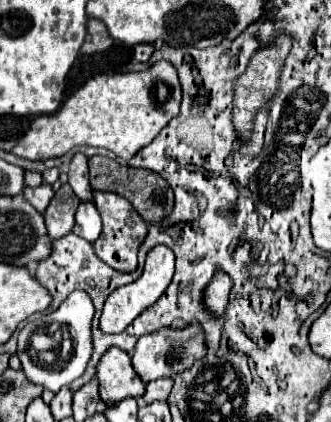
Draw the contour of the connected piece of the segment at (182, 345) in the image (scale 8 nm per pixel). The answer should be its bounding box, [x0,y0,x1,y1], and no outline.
[132,326,206,382]

